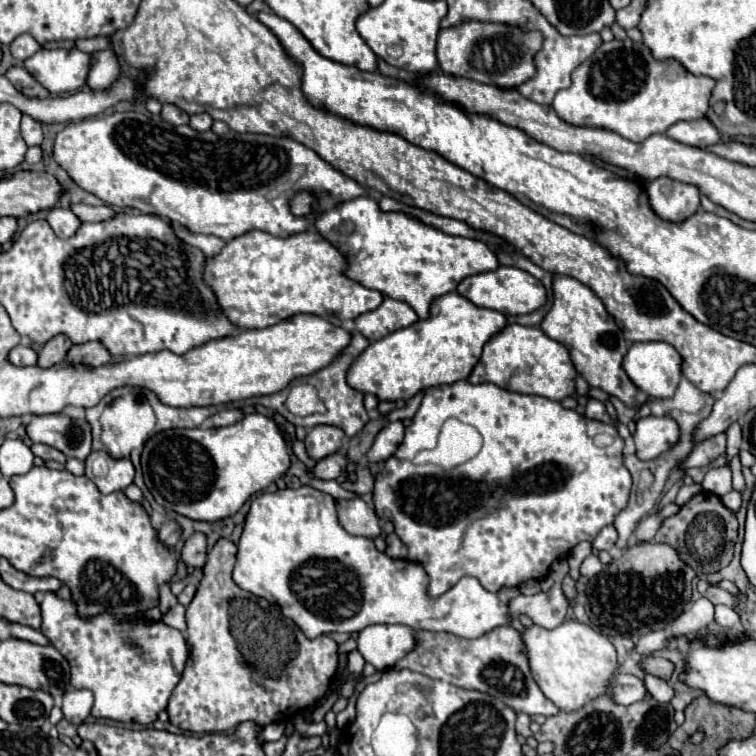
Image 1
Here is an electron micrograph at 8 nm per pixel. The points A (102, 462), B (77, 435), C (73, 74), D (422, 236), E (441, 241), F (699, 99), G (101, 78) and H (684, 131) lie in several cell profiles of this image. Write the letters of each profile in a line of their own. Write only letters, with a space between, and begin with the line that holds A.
A
B
C
D E
F
G
H

